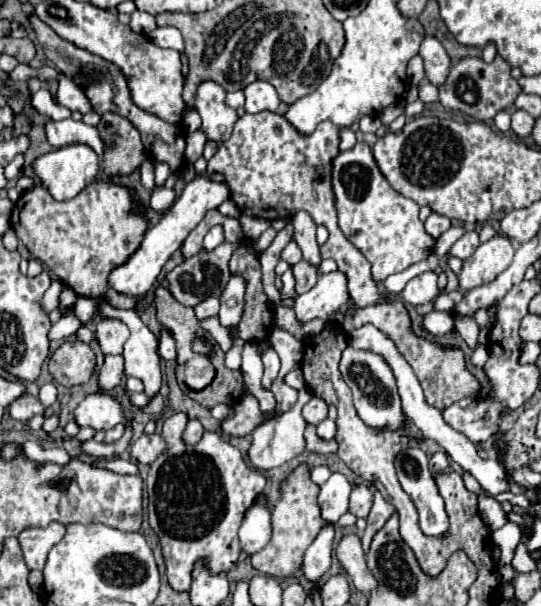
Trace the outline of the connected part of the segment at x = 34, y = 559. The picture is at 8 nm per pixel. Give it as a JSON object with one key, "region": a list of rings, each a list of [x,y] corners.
{"region":[[[53,521],[47,527],[25,529],[19,533],[19,545],[23,551],[27,567],[32,570],[42,571],[47,561],[47,553],[55,543],[59,543],[65,535],[65,525]]]}

